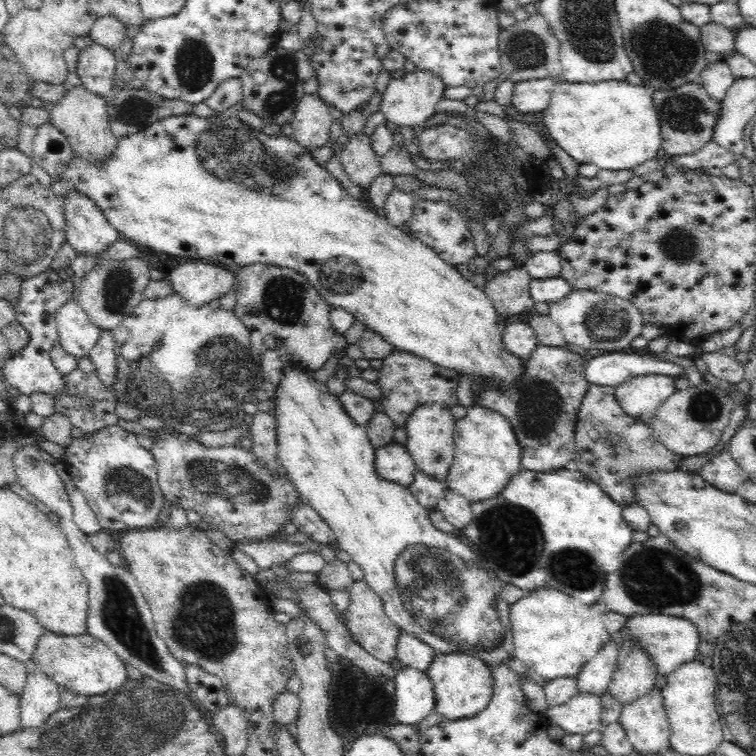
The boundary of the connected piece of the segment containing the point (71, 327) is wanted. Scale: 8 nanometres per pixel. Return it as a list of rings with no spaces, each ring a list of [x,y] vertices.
[[[68,300],[57,310],[55,316],[58,329],[57,342],[72,356],[89,356],[90,349],[96,344],[101,328],[90,320],[86,311],[77,300]]]

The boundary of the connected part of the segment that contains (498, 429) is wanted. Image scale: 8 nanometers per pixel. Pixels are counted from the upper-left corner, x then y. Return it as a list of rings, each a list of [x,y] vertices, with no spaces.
[[[471,406],[468,414],[455,422],[454,452],[446,487],[462,495],[471,505],[498,496],[508,484],[508,478],[520,470],[520,446],[512,426],[502,414],[480,406]]]

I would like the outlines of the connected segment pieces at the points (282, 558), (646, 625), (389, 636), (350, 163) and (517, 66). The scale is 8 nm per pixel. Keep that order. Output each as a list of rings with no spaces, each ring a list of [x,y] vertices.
[[[245,539],[242,543],[234,543],[233,549],[235,548],[249,554],[258,564],[259,570],[268,570],[280,563],[287,563],[296,554],[313,552],[320,545],[312,540],[306,544],[287,544],[281,540]]]
[[[646,613],[645,615],[627,617],[624,626],[609,635],[609,640],[616,645],[618,652],[626,639],[632,639],[654,661],[657,674],[664,677],[675,672],[682,664],[694,660],[694,653],[698,651],[699,642],[698,631],[690,620],[662,613]]]
[[[354,581],[348,589],[350,592],[349,604],[342,614],[352,639],[378,660],[393,662],[397,659],[397,642],[399,634],[402,632],[401,628],[390,620],[385,613],[383,600],[368,586],[366,581]]]
[[[359,132],[345,144],[339,161],[354,184],[369,190],[372,181],[383,174],[379,158],[371,147],[370,137]]]
[[[540,13],[532,15],[528,20],[518,21],[513,27],[502,28],[499,50],[503,74],[513,83],[543,78],[554,79],[561,73],[558,39]]]

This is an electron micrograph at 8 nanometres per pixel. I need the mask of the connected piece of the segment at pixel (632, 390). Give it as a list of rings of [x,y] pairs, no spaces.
[[[642,374],[615,387],[620,407],[636,421],[650,423],[656,410],[677,392],[674,379],[664,374]]]

